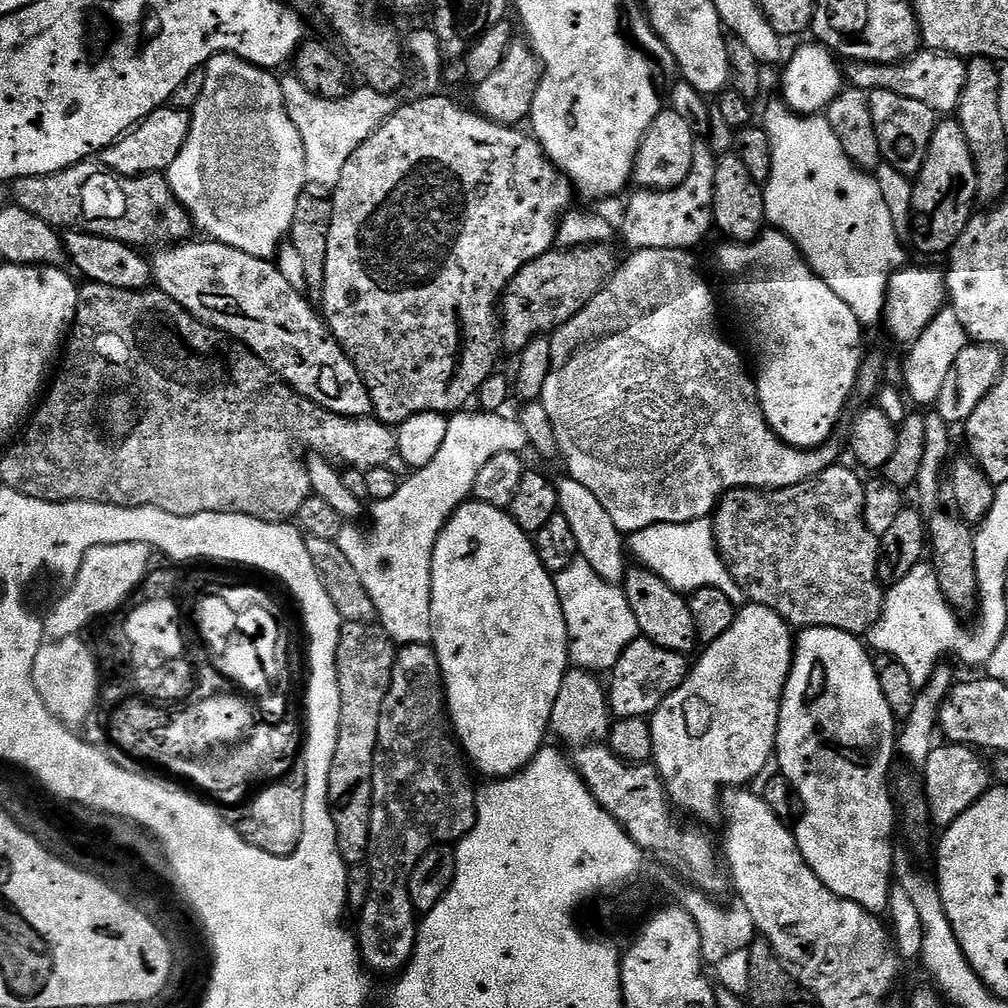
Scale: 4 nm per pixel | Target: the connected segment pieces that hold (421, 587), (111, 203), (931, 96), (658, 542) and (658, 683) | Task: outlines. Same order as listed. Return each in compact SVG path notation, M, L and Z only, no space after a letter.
M461 410L448 416L446 438L438 450L438 455L425 468L417 468L411 473L409 480L401 483L400 489L385 500L377 500L371 505L372 529L363 532L360 526L341 527L335 541L346 554L346 559L354 566L358 578L362 578L362 586L366 586L366 594L370 594L370 602L374 602L376 620L379 627L397 646L405 644L432 643L432 563L434 562L434 546L457 508L472 496L474 478L494 454L503 452L529 451L526 430L522 430L519 419L515 415L500 416L496 410Z
M81 162L49 176L22 176L11 185L11 199L14 201L15 207L42 218L57 230L89 232L95 236L105 236L111 240L117 240L123 244L133 246L144 246L140 244L175 246L191 237L188 235L194 232L194 221L170 190L167 175L117 176L115 172L107 170L92 172L90 165L91 163Z
M931 50L917 51L915 56L911 56L908 60L902 60L898 64L857 64L855 62L849 63L846 68L846 80L853 88L863 88L865 92L872 92L874 89L878 90L894 90L894 94L902 94L902 98L914 98L914 102L926 102L926 106L930 106L938 114L952 114L960 107L960 99L962 92L968 81L968 64L959 56L952 56L949 52L933 52Z
M695 520L681 524L655 524L630 536L630 552L643 567L648 568L662 582L681 594L691 594L700 588L717 588L730 599L739 601L742 593L736 580L728 573L724 559L716 549L716 536L712 533L712 521Z
M638 638L618 658L612 667L607 681L608 706L613 717L634 718L635 716L651 717L657 706L687 678L690 671L690 660L683 652L666 650L649 640Z

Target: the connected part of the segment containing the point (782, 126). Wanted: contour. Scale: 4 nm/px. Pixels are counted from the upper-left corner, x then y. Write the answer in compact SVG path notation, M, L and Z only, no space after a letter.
M777 102L768 108L766 131L772 147L767 223L796 243L812 273L854 310L861 326L879 325L890 278L905 267L906 260L902 237L894 228L875 175L857 168L842 150L827 115L801 116Z

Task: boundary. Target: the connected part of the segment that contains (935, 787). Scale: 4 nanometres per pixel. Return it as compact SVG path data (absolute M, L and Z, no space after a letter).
M941 743L932 749L930 758L922 765L922 783L924 793L928 799L928 814L937 829L949 828L982 794L986 794L990 787L990 768L984 765L984 760L977 749L966 744Z

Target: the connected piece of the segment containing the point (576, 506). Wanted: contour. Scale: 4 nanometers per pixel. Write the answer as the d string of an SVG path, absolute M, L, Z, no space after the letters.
M565 475L563 479L555 481L556 491L560 494L559 511L574 529L574 538L578 541L579 559L590 562L590 566L594 566L598 576L606 582L617 586L623 585L630 567L625 533L620 532L618 526L614 526L614 521L611 520L610 514L606 514L602 502L598 502L598 498L594 498L594 493L586 490L582 482L578 482L570 475Z

